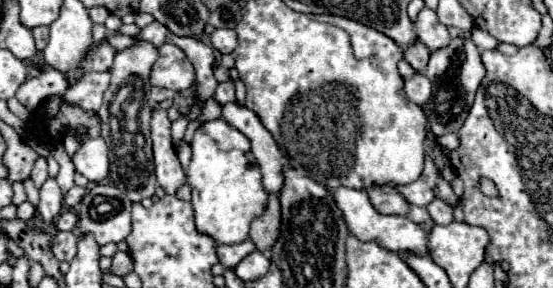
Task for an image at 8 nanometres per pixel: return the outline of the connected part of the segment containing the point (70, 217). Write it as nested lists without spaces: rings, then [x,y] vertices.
[[[67,211],[67,213],[63,213],[61,217],[59,217],[59,221],[57,221],[57,229],[59,231],[71,231],[73,227],[77,225],[77,213],[75,211]]]

